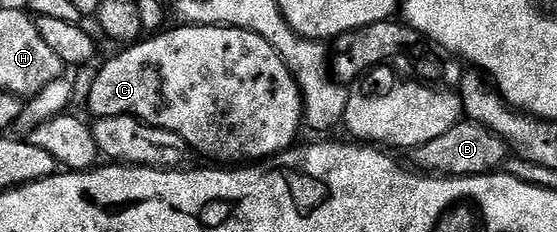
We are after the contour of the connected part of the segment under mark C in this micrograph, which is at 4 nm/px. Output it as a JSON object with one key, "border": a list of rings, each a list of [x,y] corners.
{"border":[[[219,24],[179,27],[170,27],[122,47],[118,56],[102,63],[91,89],[88,115],[97,120],[134,116],[145,124],[171,130],[179,134],[194,153],[202,152],[209,159],[206,161],[221,166],[264,162],[294,147],[298,143],[297,131],[303,128],[305,104],[301,101],[297,80],[279,50],[249,28],[227,28]]]}

